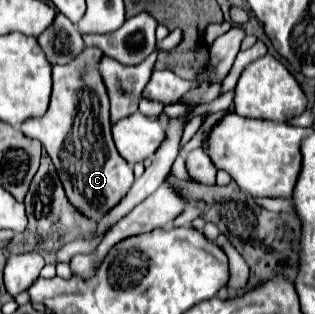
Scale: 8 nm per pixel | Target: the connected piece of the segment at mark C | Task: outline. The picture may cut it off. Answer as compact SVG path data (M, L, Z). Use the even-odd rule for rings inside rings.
M86 48L80 60L68 62L66 66L54 66L54 86L48 112L40 118L30 118L20 124L22 132L40 140L48 156L54 160L68 200L94 222L100 222L102 216L114 204L118 204L118 200L122 200L134 182L132 168L120 158L110 136L108 94L96 68L100 56L100 48ZM68 138L72 138L76 146L64 146L64 140Z

